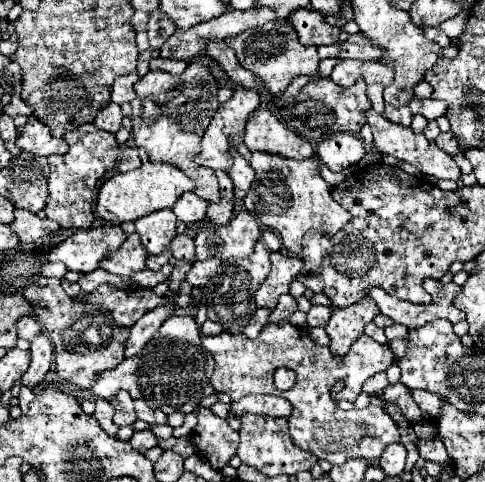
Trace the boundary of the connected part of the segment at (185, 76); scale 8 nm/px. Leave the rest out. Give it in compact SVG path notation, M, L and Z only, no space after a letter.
M193 62L181 76L167 72L147 72L137 82L133 106L133 142L137 148L149 152L151 162L167 162L183 170L195 182L195 194L207 202L219 200L219 184L215 172L195 164L195 156L201 154L201 136L207 130L219 102L217 82L205 62Z

